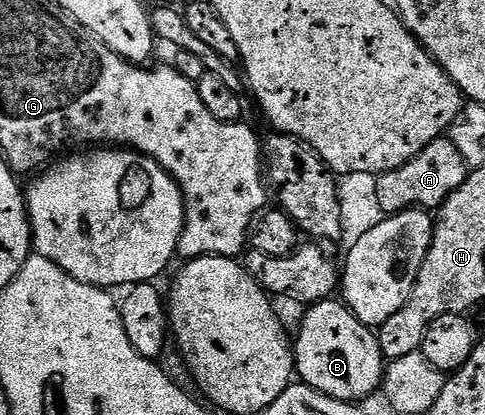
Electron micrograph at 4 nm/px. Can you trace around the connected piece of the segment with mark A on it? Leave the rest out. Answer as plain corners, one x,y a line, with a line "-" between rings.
453,137
438,138
432,144
428,144
424,152
408,160
408,164
392,172
377,175
380,208
386,216
399,214
405,210
437,211
439,206
446,203
448,196
452,196
452,192
456,192
456,188
464,184
467,173
467,160
454,143

